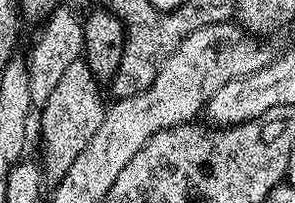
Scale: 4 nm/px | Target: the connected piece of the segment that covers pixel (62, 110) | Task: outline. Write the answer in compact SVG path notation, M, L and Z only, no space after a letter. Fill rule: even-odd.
M74 60L65 70L65 74L57 82L57 86L49 94L49 102L41 110L43 116L39 120L39 128L43 131L43 160L41 159L41 172L51 182L57 182L73 166L77 154L89 146L93 134L101 127L105 103L99 93L100 81L89 70L86 60Z

